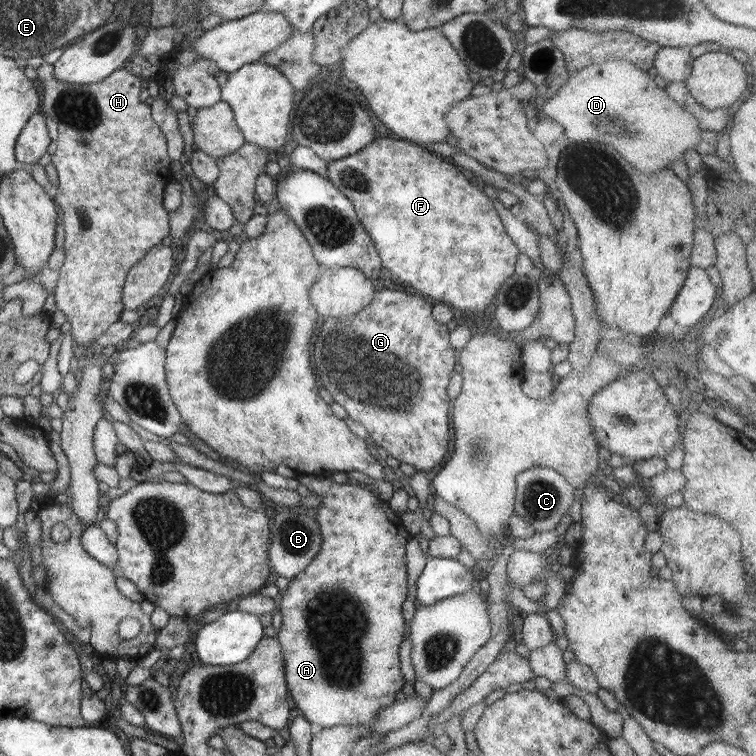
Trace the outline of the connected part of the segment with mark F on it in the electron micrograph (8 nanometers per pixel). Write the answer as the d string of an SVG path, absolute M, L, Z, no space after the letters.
M374 138L373 141L365 145L365 148L362 148L359 152L326 163L326 173L326 180L331 181L331 184L335 185L335 188L339 189L339 192L347 197L347 200L353 205L355 214L363 230L370 237L378 257L381 258L380 264L383 264L383 268L387 268L401 282L407 282L406 287L409 291L423 296L428 300L429 298L435 298L435 300L431 301L444 303L451 306L453 310L461 310L461 312L471 311L481 316L483 310L493 300L493 297L496 296L503 280L514 274L514 264L515 260L517 260L519 249L510 240L501 224L500 218L497 216L497 211L493 209L493 201L491 201L489 191L481 192L473 187L455 165L449 162L448 159L444 159L441 155L434 154L427 147L417 144L413 146L413 143L407 144L402 139L387 140L387 138L383 138L381 140L380 138Z

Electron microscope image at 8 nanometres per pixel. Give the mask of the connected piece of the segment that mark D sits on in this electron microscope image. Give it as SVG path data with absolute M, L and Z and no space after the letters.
M605 60L589 64L567 78L567 82L549 98L543 106L543 114L561 125L564 135L571 143L595 141L611 146L631 166L645 175L670 169L671 160L683 158L683 152L693 149L702 131L697 118L679 109L667 96L664 88L658 88L647 70L635 68L629 60Z

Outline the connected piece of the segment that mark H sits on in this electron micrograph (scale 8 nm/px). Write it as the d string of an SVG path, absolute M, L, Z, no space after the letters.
M45 62L35 69L36 78L43 82L41 114L49 116L58 126L56 149L50 156L50 163L57 173L57 186L49 186L49 191L61 210L65 260L58 270L53 296L55 308L69 321L76 351L82 356L111 322L119 320L123 310L122 286L127 272L145 256L147 249L167 237L169 223L162 205L162 194L165 184L174 179L169 170L165 137L151 118L150 106L139 102L143 83L138 76L121 68L99 82L78 85L57 81L53 77L53 65Z

